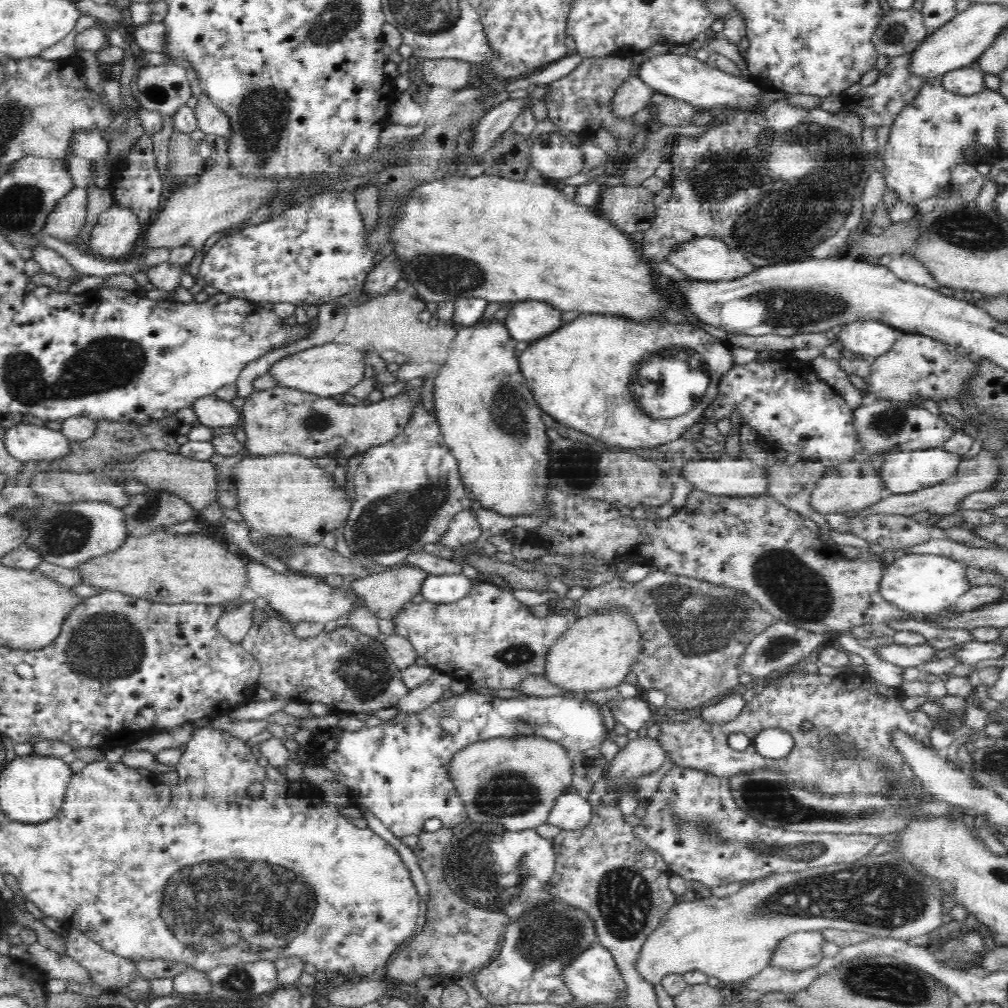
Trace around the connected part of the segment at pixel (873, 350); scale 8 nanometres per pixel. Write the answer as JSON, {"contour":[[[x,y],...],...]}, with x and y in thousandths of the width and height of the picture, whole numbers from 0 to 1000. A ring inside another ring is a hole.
{"contour":[[[867,316],[847,318],[830,327],[837,344],[863,355],[882,348],[893,330],[893,325]]]}

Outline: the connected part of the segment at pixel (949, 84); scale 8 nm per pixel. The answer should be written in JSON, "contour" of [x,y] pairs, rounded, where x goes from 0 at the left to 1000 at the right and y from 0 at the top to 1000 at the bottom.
{"contour":[[[954,66],[933,76],[934,84],[938,91],[950,95],[970,95],[981,89],[978,86],[978,75],[972,69]]]}

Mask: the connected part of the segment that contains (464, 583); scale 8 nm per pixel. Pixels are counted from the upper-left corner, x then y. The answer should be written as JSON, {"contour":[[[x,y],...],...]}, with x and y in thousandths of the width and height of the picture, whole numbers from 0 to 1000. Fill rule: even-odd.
{"contour":[[[458,568],[426,569],[421,575],[418,589],[423,595],[446,599],[462,593],[471,578],[472,576]]]}

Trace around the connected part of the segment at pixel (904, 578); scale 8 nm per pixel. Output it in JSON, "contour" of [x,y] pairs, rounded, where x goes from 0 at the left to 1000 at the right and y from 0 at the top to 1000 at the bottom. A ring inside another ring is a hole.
{"contour":[[[901,549],[889,555],[880,563],[877,563],[878,569],[873,577],[875,590],[883,597],[891,600],[896,607],[906,611],[931,609],[936,604],[944,604],[949,595],[965,583],[960,574],[960,563],[953,556],[927,549]]]}

